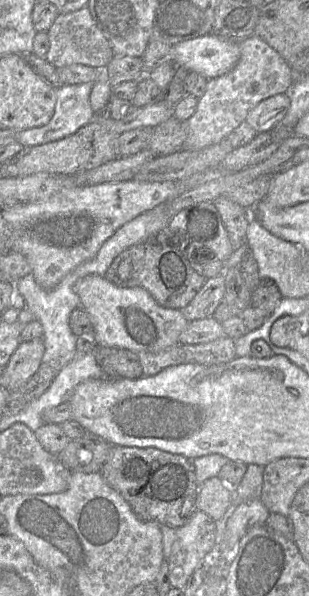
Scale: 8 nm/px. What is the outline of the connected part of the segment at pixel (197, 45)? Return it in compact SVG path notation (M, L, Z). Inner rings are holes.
M206 34L172 46L172 62L207 79L229 72L240 59L240 43Z

